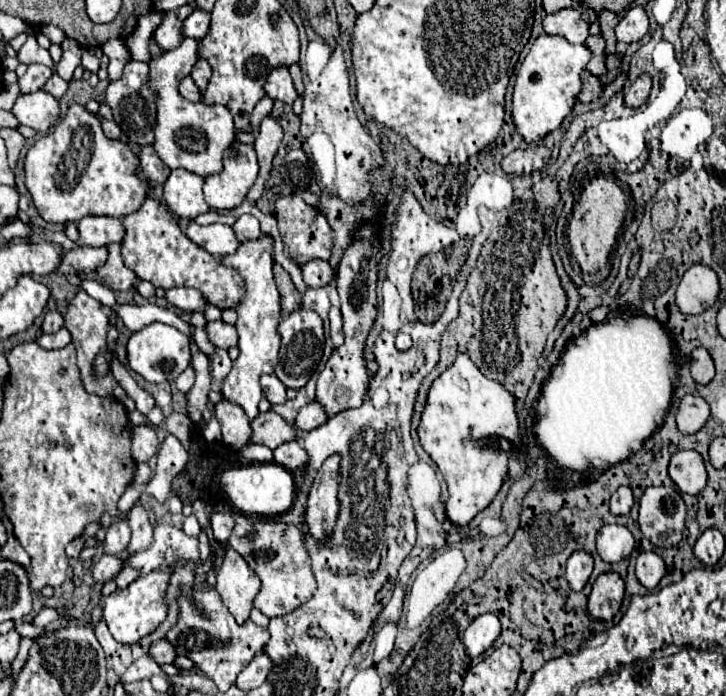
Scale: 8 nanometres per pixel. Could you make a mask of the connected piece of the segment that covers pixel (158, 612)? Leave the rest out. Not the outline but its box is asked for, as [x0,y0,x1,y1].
[103,565,173,645]

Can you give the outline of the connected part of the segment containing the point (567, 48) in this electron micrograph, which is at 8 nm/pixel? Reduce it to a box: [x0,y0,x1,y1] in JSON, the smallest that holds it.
[513,35,591,143]

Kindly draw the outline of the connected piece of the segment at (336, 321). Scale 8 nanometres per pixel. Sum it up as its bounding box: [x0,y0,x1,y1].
[329,295,343,347]

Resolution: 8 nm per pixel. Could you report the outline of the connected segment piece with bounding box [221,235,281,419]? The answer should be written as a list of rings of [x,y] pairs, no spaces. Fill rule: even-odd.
[[[261,235],[251,241],[243,241],[239,249],[233,255],[227,255],[221,259],[223,265],[235,267],[243,281],[245,281],[245,297],[237,309],[237,331],[239,331],[239,357],[233,361],[231,373],[225,377],[223,383],[223,397],[241,405],[249,419],[255,419],[259,415],[259,401],[263,399],[263,389],[259,385],[259,375],[273,373],[277,365],[277,353],[279,353],[279,319],[281,319],[281,303],[279,303],[279,291],[273,279],[273,237]]]

